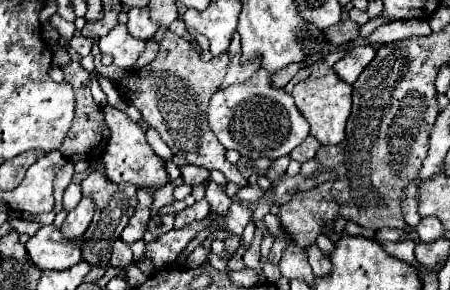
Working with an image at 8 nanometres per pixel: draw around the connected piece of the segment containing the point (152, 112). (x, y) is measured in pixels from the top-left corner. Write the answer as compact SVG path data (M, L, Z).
M166 30L160 42L160 52L156 60L148 66L140 70L122 70L114 64L98 64L96 72L108 78L116 86L116 90L120 90L142 112L144 120L160 132L162 140L172 148L176 156L184 156L190 164L204 166L206 170L220 170L228 182L246 186L246 180L242 178L238 168L226 160L226 148L222 148L206 120L208 102L212 94L220 88L226 76L228 62L228 52L202 62L188 40L176 36L172 30Z

